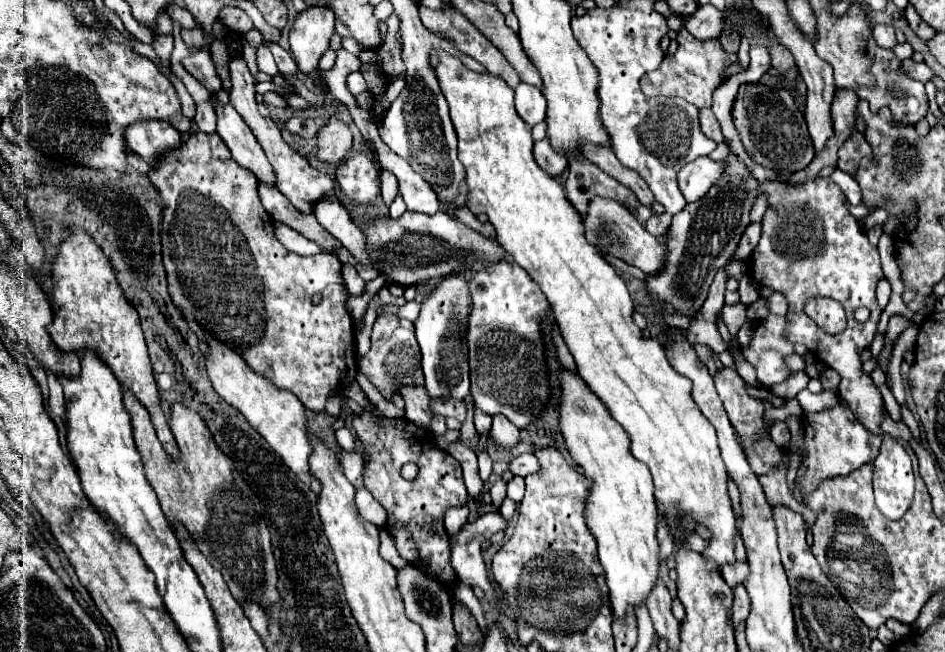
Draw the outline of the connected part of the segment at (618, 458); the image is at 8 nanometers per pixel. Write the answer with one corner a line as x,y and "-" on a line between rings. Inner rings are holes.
563,371
563,401
559,407
559,425
573,459
593,479
593,489
587,501
587,523
597,539
599,561
605,569
611,605
621,623
629,611
645,605
649,593
657,585
661,559
655,537
659,511
653,497
653,481
647,465
637,461
629,451
629,437
623,427
611,417
609,409
597,395
573,373

